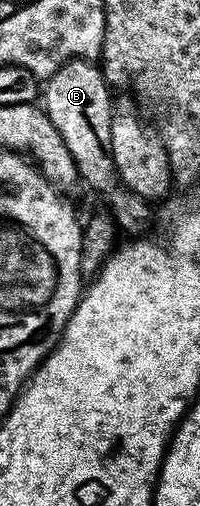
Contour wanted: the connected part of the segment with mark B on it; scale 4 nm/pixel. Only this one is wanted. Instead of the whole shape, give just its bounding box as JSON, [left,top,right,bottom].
[42,58,152,237]

